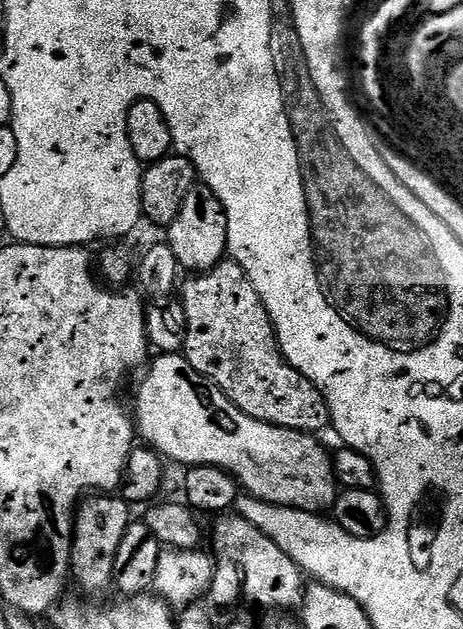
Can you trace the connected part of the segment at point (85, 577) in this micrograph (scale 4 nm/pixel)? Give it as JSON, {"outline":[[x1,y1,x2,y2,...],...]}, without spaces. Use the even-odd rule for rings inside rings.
{"outline":[[93,494,82,499,73,518,73,549,71,550,72,579,85,592,105,592,113,584,115,554,123,534,127,534,131,517,130,505,117,494]]}

